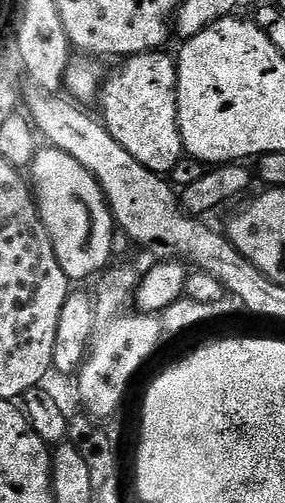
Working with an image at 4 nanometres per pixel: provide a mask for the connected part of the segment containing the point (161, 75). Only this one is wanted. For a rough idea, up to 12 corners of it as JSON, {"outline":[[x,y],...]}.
{"outline":[[128,57],[97,98],[109,135],[149,171],[185,155],[179,67]]}

